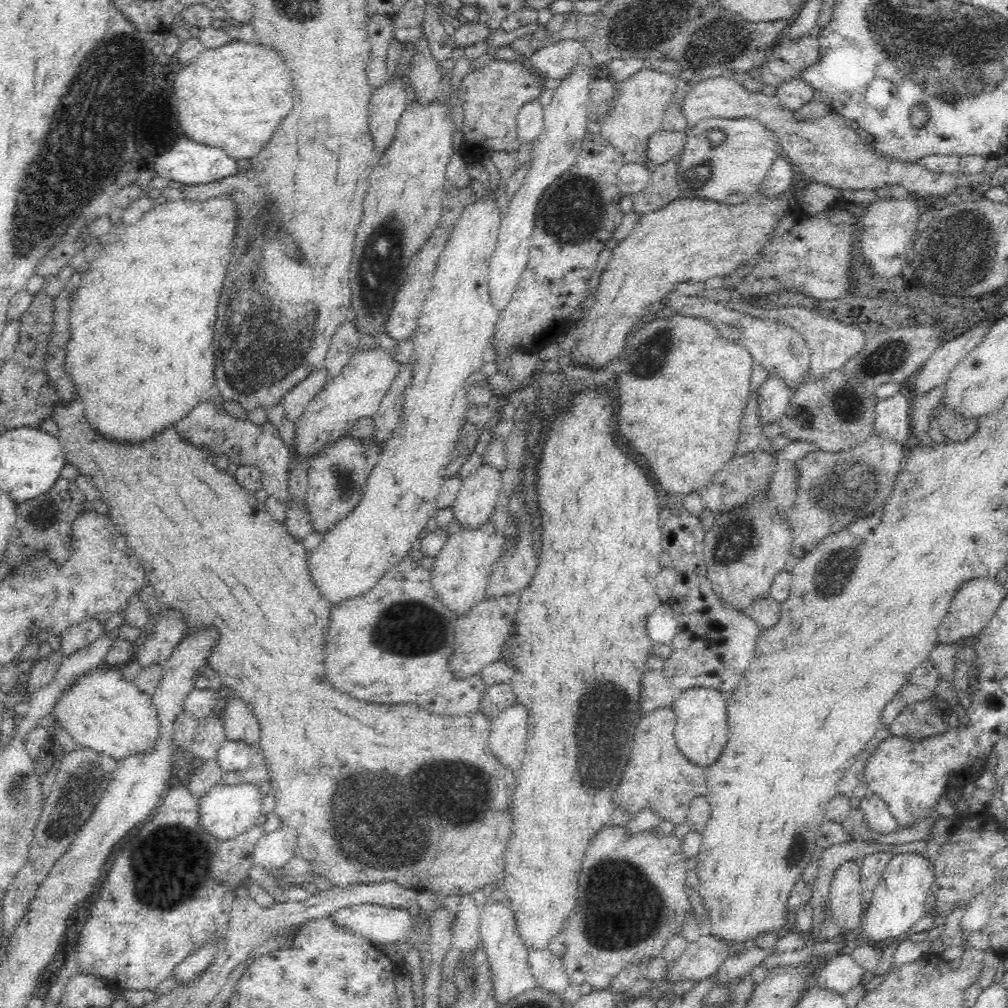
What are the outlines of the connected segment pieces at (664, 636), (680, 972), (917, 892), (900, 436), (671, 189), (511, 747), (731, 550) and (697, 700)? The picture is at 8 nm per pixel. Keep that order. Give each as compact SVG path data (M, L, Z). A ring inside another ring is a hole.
M662 601L648 616L646 631L654 645L670 645L674 635L678 632L677 621L671 605L671 601Z
M703 931L696 941L687 944L676 963L667 964L664 978L672 983L701 982L714 975L730 954L726 941Z
M917 853L893 855L886 865L882 880L876 885L871 900L864 910L857 936L880 947L892 940L905 937L912 926L926 916L924 906L926 906L926 898L931 893L934 879L928 857Z
M907 390L880 401L875 408L873 434L885 435L890 440L904 442L912 434L909 423L910 401L911 396Z
M678 158L670 159L661 165L653 166L647 187L639 193L633 194L632 210L642 215L654 212L671 203L675 197L681 196L677 181L677 160Z
M517 702L495 718L496 720L490 720L490 748L504 766L518 772L526 754L528 709Z
M806 440L791 441L775 452L775 465L772 482L768 485L766 500L740 506L726 514L716 516L714 525L704 538L704 557L708 580L714 593L720 599L740 611L756 600L770 594L775 576L784 569L786 560L792 555L792 531L785 513L796 501L797 478L796 460L804 458L810 452L816 452L814 443Z
M694 687L678 692L673 702L676 722L674 738L678 750L695 766L708 768L722 754L728 740L727 696L710 687Z

